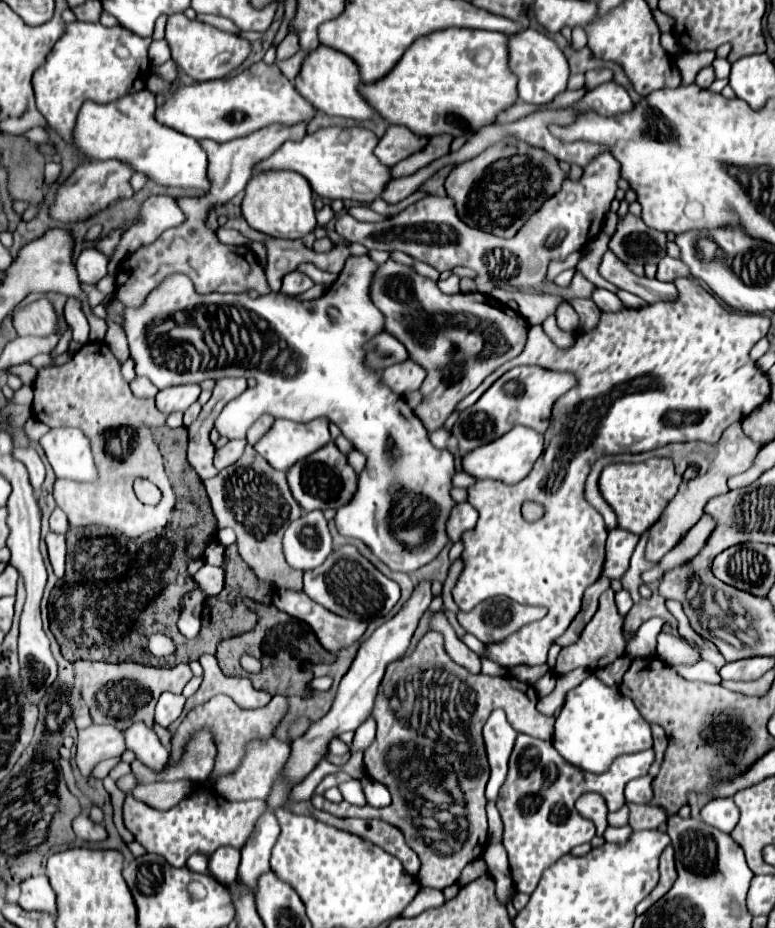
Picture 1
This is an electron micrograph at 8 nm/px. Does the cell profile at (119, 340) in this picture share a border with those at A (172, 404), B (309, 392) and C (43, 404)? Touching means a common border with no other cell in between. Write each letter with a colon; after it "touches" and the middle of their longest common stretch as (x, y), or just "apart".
A: apart
B: touches (127, 339)
C: touches (112, 352)

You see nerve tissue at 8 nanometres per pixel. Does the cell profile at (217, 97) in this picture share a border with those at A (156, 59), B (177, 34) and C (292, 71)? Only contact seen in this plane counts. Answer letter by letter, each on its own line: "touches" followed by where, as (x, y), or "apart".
A: apart
B: touches (216, 78)
C: touches (282, 72)

